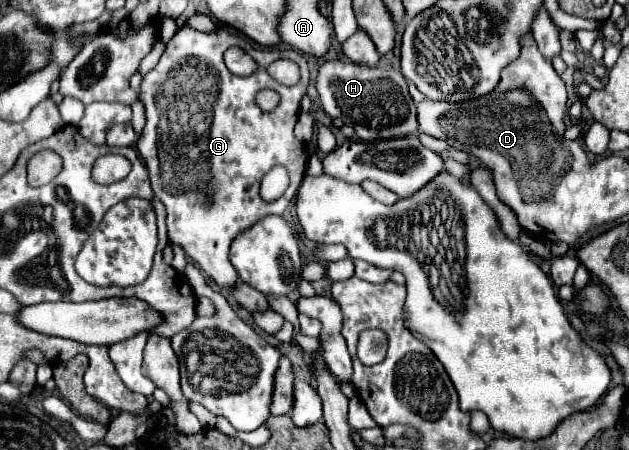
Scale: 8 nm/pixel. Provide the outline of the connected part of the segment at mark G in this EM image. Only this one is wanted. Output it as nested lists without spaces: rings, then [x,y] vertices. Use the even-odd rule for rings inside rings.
[[[187,25],[179,27],[173,39],[169,41],[163,57],[159,63],[143,77],[139,87],[139,101],[145,107],[145,127],[139,137],[137,149],[143,155],[149,179],[155,191],[155,197],[167,207],[167,231],[171,244],[181,245],[187,251],[187,257],[205,271],[217,285],[221,287],[233,287],[237,281],[237,273],[229,261],[229,247],[237,233],[247,229],[249,225],[257,223],[265,215],[283,215],[289,201],[295,197],[303,175],[305,175],[305,163],[307,163],[307,145],[301,143],[293,135],[293,127],[299,117],[299,105],[301,99],[307,95],[309,85],[309,67],[307,59],[291,49],[289,45],[281,47],[259,47],[253,45],[247,39],[241,39],[237,35],[231,35],[225,27],[219,27],[211,33],[203,33],[197,29],[191,29]],[[229,47],[241,47],[251,53],[251,57],[261,65],[261,69],[251,77],[237,77],[233,75],[225,63],[223,53]],[[277,59],[291,59],[301,69],[301,81],[293,87],[285,87],[277,83],[269,73],[267,67]],[[259,89],[275,89],[281,95],[279,107],[271,113],[265,113],[255,103],[255,93]],[[171,119],[185,119],[185,125],[171,123]],[[275,165],[285,165],[291,173],[291,185],[289,191],[277,201],[263,201],[259,195],[259,185],[265,173],[269,173]]]

